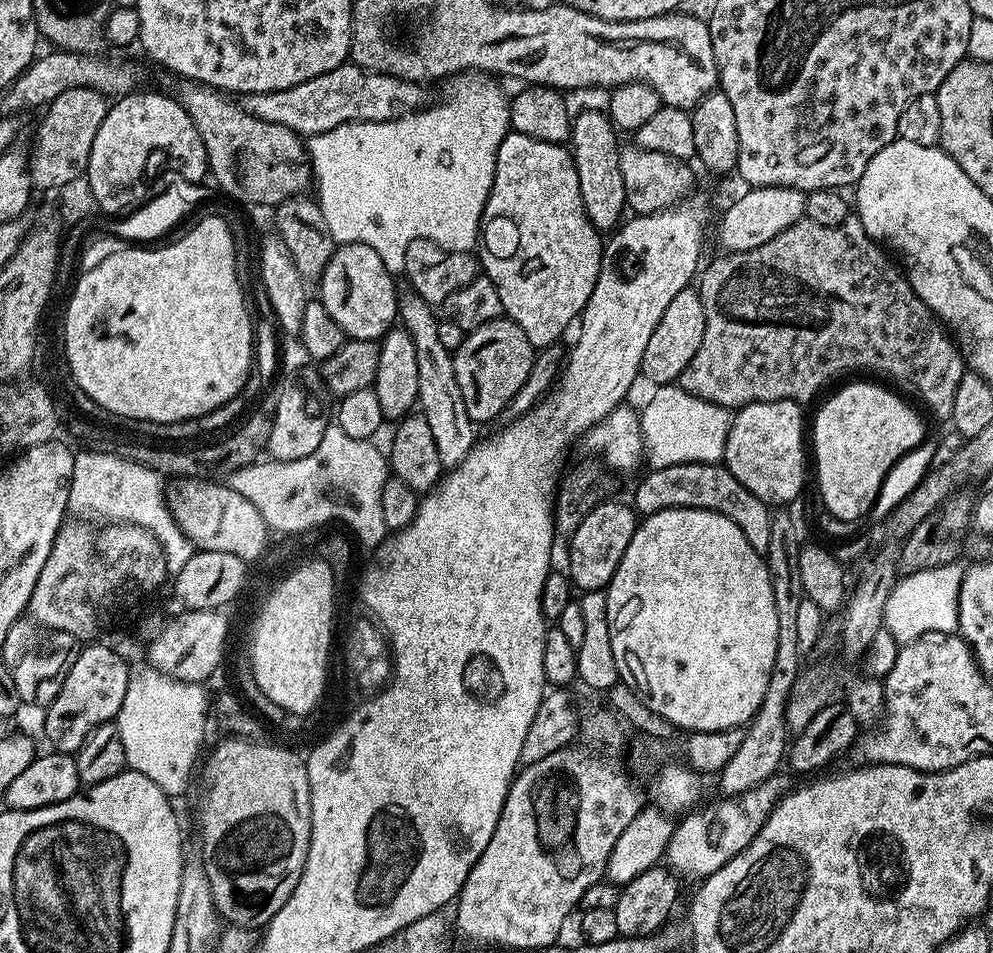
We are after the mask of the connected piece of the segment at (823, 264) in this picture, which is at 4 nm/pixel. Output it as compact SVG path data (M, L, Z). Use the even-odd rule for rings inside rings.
M801 218L794 226L782 230L778 238L770 238L770 242L754 250L720 254L717 260L712 260L709 264L707 261L698 276L698 291L706 314L706 330L702 334L702 346L698 346L698 354L690 358L690 366L686 366L686 370L680 376L679 387L706 402L714 402L729 410L739 410L746 404L758 402L812 400L816 396L816 391L831 376L840 376L843 372L854 371L855 368L869 368L870 371L881 372L884 376L896 376L897 382L905 384L938 419L944 422L951 421L954 393L958 391L958 382L962 382L966 371L964 358L960 355L960 349L956 347L955 339L946 331L945 325L936 319L936 315L926 306L926 302L922 302L922 298L914 294L907 275L897 267L894 260L892 265L891 259L893 260L893 257L877 241L868 237L860 220L849 218L842 222L842 226L818 226L818 222Z

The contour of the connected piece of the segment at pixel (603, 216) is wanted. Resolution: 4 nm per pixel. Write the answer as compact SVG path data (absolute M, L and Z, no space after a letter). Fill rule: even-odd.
M588 108L585 112L576 112L572 121L570 151L572 161L578 170L578 186L582 190L582 206L590 222L601 233L608 234L621 223L626 212L628 199L626 186L622 182L620 169L621 141L616 141L617 129L603 111L595 112ZM621 215L621 216L620 216Z

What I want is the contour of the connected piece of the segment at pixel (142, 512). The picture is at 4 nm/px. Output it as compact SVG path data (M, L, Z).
M77 451L75 458L68 495L69 513L88 522L137 524L150 529L162 546L169 573L181 572L186 562L190 562L194 547L172 517L161 475L136 461L128 461L110 452Z

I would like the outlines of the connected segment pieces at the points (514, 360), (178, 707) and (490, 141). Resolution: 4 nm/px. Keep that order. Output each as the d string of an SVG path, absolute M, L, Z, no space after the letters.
M501 318L486 322L486 326L478 326L473 332L467 333L454 353L454 378L458 378L458 390L462 390L462 402L466 402L466 414L477 425L483 426L487 420L500 416L508 408L508 403L524 388L524 383L532 376L532 363L538 356L537 349L532 347L530 338L522 334L522 330L514 321Z
M143 666L129 671L126 698L118 710L115 723L122 734L122 747L126 749L126 765L131 771L142 774L154 782L170 798L177 798L188 788L200 747L204 744L204 727L210 724L210 697L204 684L191 684L170 678L156 668Z
M461 72L443 81L448 97L441 104L433 103L396 120L340 125L307 141L314 192L316 188L326 226L337 245L370 246L382 258L382 266L394 274L403 273L406 246L415 240L433 240L451 252L472 252L477 247L484 207L494 186L498 146L510 131L510 100L495 83L499 84L482 72Z

